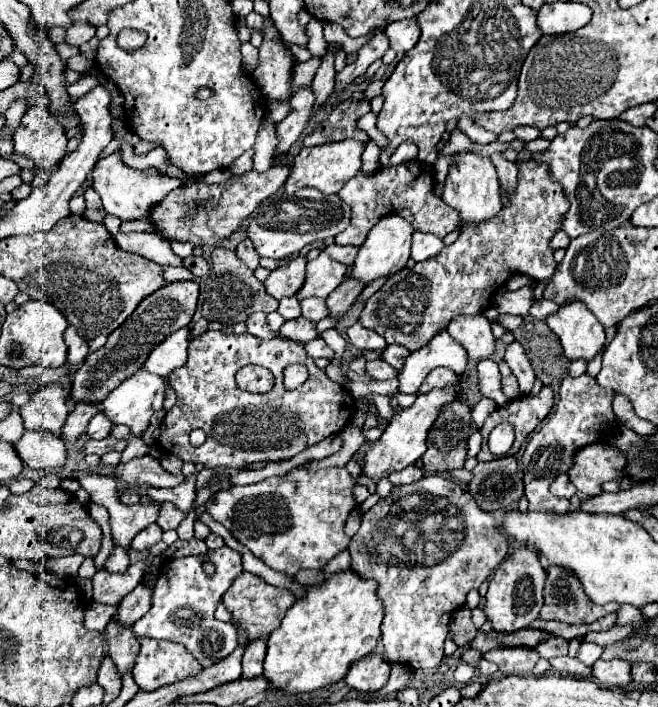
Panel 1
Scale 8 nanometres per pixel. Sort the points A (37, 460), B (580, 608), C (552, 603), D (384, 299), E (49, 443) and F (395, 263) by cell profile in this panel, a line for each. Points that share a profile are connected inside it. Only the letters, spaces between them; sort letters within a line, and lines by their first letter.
A E
B C
D
F

